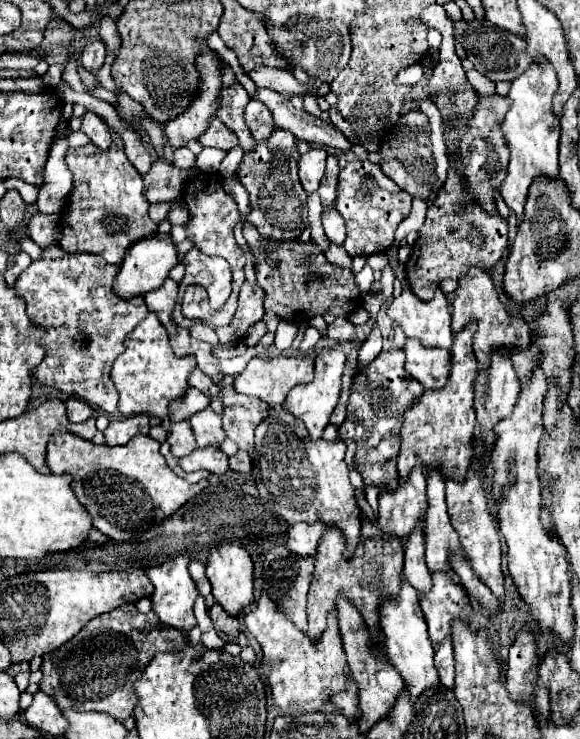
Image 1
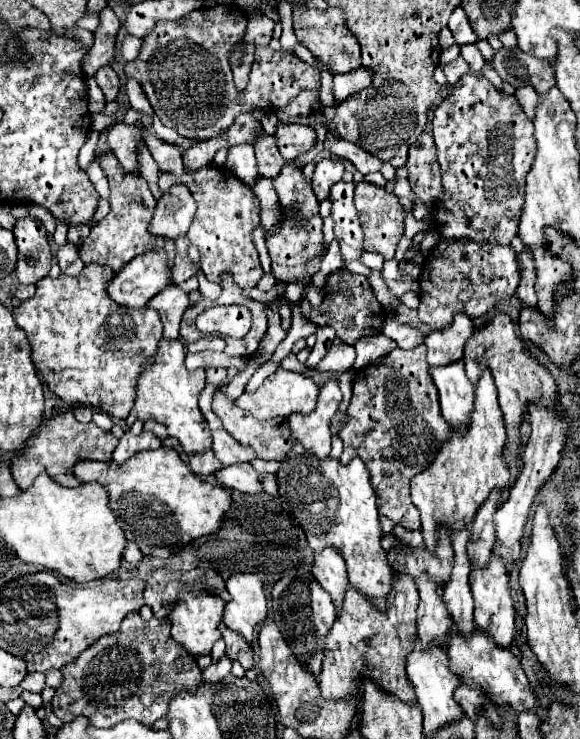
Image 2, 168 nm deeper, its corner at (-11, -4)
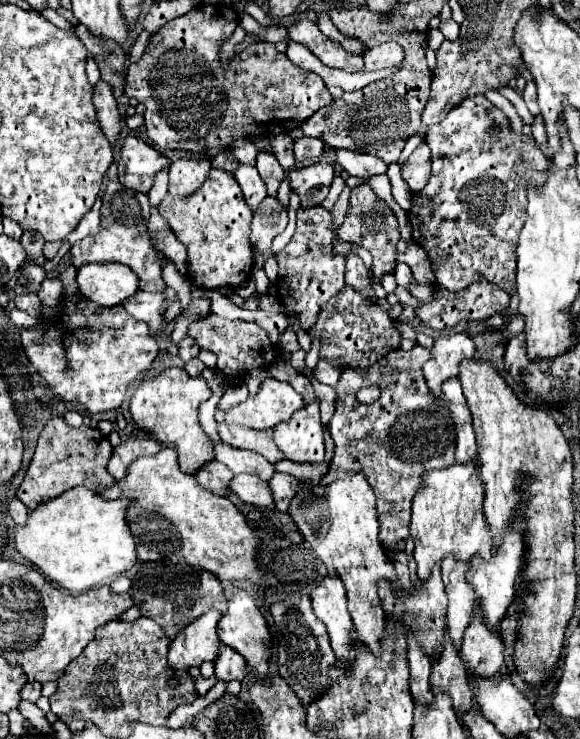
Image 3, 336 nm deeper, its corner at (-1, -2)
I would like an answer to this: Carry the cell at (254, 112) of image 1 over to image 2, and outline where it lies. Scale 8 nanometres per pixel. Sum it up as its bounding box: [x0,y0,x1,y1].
[277,125,317,161]

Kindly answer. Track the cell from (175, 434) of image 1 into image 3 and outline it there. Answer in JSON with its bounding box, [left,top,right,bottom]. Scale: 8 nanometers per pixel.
[195,461,233,495]

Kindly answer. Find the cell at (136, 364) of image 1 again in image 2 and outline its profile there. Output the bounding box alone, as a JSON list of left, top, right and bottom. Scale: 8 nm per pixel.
[125,339,211,455]

